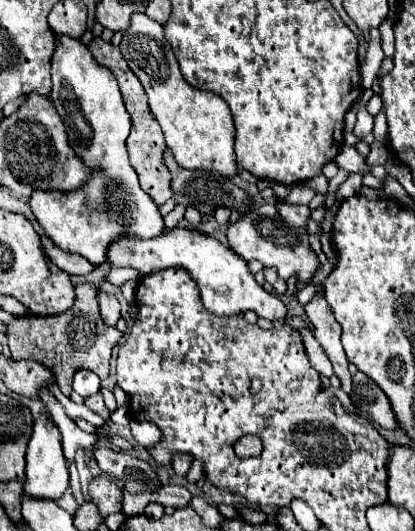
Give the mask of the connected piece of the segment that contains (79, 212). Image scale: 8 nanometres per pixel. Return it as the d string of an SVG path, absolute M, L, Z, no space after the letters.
M57 35L55 45L51 59L51 101L67 127L69 145L91 169L91 177L77 191L35 191L29 205L59 249L79 253L93 265L101 265L105 263L109 243L117 235L153 239L161 235L165 223L159 207L141 189L137 173L129 163L125 141L129 137L131 117L123 105L113 73L99 65L79 39Z

